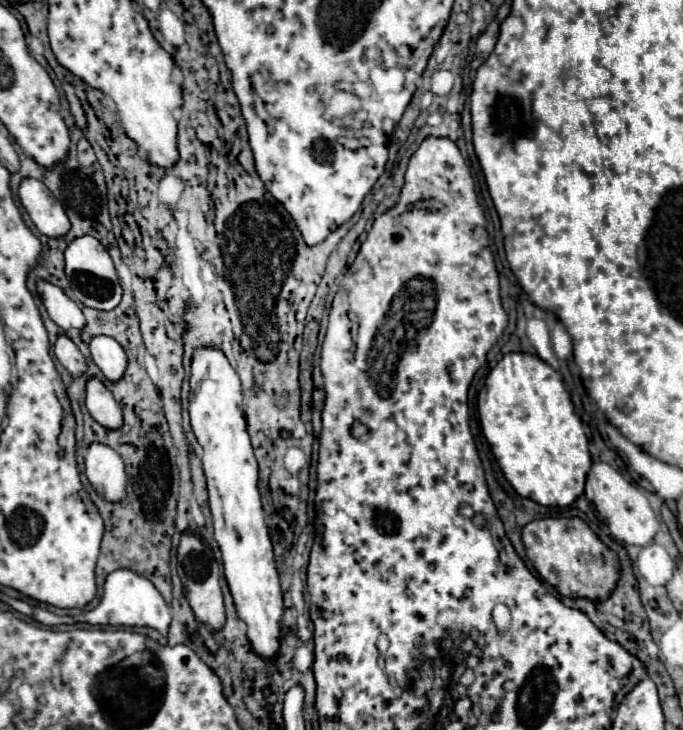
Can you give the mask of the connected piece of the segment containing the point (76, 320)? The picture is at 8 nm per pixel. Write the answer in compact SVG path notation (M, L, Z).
M38 278L36 280L36 290L50 314L50 318L62 328L62 330L70 330L70 328L82 328L82 324L86 324L80 308L76 306L76 302L72 302L62 288L58 288L56 284Z

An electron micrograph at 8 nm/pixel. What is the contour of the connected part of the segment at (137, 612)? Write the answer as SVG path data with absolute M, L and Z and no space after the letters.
M120 568L108 574L104 584L104 594L100 604L84 616L84 622L92 624L108 624L108 626L150 626L158 632L166 632L170 624L170 608L164 602L162 594L156 590L156 586L140 576L134 570Z

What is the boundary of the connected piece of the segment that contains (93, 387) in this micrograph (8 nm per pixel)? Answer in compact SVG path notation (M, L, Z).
M96 376L88 378L88 382L86 382L86 408L98 424L102 424L106 428L122 426L120 406L116 404L112 392Z

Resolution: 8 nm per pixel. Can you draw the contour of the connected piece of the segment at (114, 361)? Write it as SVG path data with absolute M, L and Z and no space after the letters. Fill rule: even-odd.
M94 336L90 340L90 354L108 380L120 380L126 370L126 352L110 336Z

